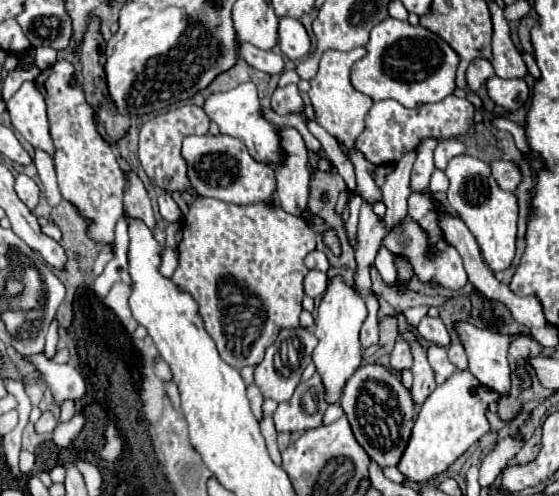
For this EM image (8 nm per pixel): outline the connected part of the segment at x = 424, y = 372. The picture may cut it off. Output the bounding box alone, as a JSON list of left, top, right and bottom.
[403,332,437,408]

